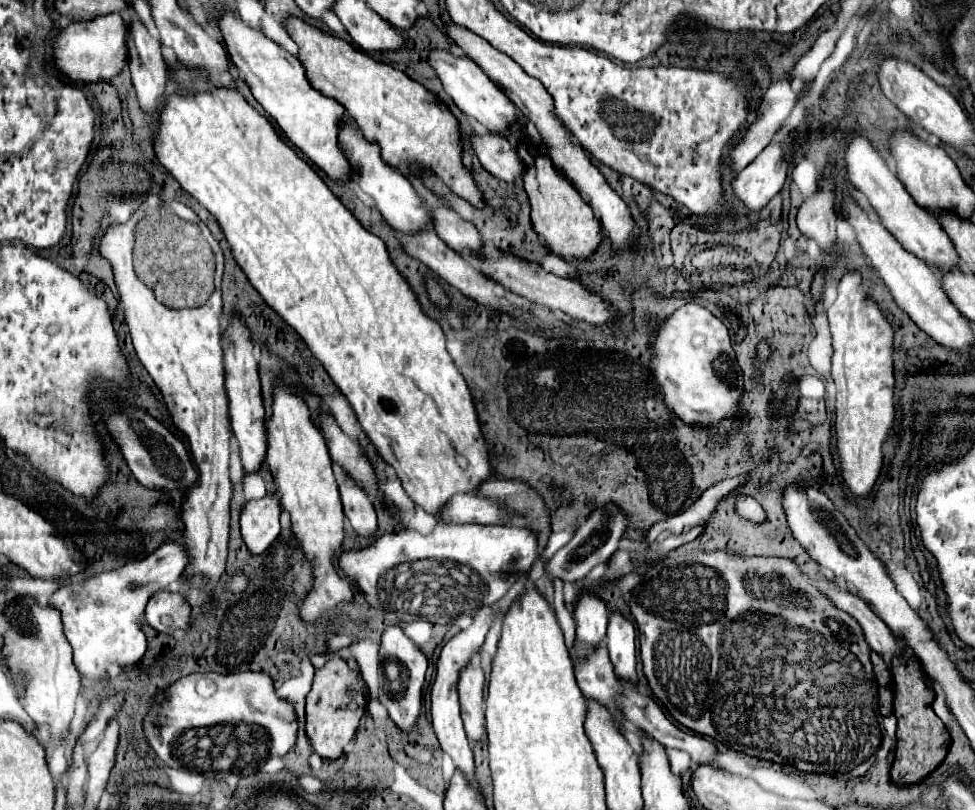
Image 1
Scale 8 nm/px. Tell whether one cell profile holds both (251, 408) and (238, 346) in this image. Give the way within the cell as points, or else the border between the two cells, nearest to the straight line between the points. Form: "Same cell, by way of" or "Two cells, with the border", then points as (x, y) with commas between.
Same cell, by way of (248, 407), (243, 396)

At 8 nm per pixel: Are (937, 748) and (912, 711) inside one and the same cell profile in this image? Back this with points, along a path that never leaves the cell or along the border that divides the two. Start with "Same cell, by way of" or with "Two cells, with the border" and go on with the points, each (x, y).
Same cell, by way of (935, 724)

